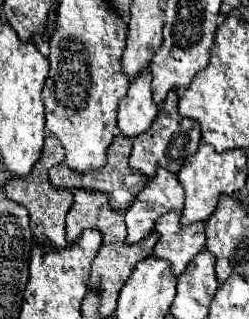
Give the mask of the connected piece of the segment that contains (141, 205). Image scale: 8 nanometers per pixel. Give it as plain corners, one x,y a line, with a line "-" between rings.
158,170
156,178
150,180
140,194
136,194
134,204
126,210
128,236
126,244
138,244
154,230
156,220
172,210
182,210
184,190
178,178
168,170

